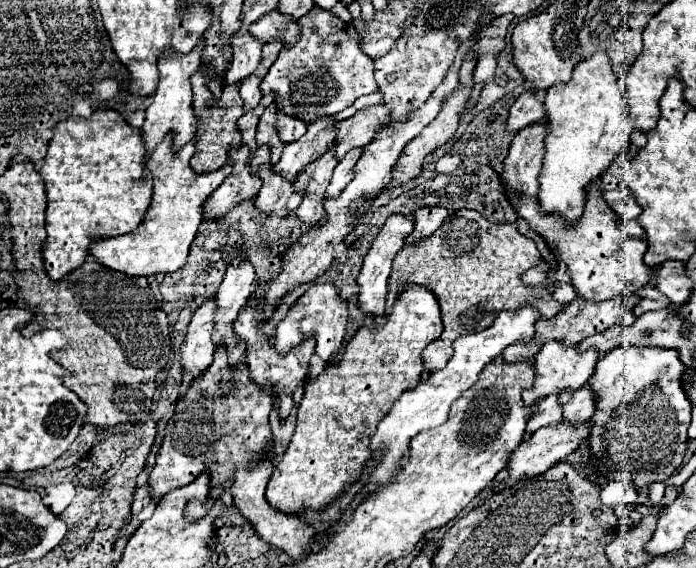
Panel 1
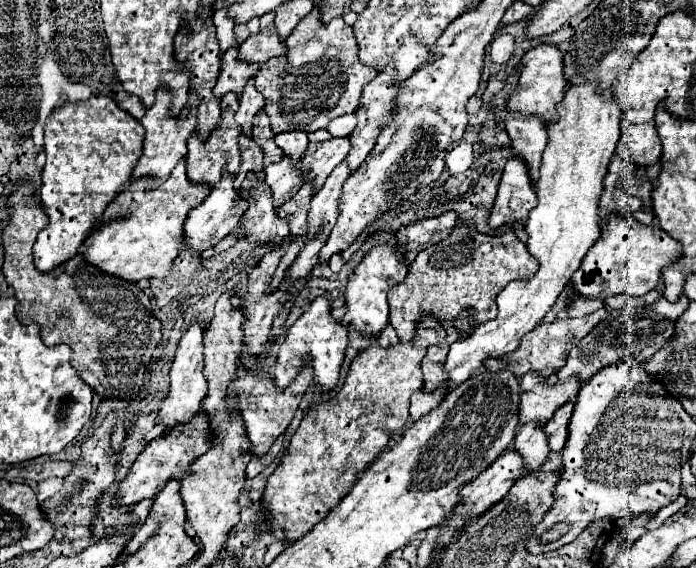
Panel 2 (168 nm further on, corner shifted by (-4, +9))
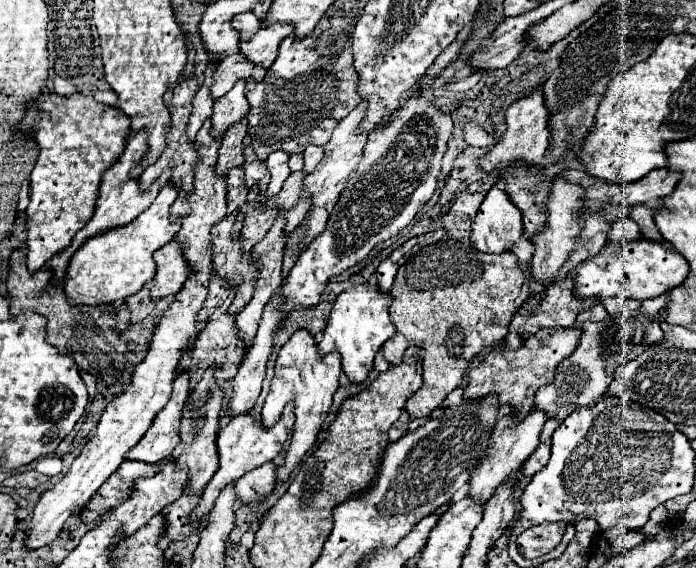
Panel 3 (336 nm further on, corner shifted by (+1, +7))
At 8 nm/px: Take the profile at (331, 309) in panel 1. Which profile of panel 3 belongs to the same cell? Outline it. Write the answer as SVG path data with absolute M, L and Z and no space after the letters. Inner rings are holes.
M300 329L280 349L274 369L276 369L276 373L272 379L272 387L270 387L270 393L262 407L262 423L264 423L264 427L274 427L276 421L280 419L286 403L294 403L294 415L296 415L290 443L286 447L282 463L276 469L276 483L282 483L290 477L292 469L302 461L306 451L316 443L316 437L326 421L328 411L330 411L332 397L338 389L338 379L340 379L342 367L340 367L340 355L330 353L322 359L318 355L314 337L306 329Z

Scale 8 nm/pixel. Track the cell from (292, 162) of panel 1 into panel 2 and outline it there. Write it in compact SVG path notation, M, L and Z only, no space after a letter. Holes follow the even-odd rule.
M283 157L281 163L273 163L265 167L265 183L273 191L273 203L275 207L283 205L287 199L291 199L303 185L301 177L297 177L297 169L301 169L301 161L293 165L287 157Z

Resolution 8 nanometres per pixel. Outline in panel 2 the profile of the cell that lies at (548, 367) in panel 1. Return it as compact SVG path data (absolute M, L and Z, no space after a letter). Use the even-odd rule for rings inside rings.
M527 373L519 379L521 383L521 403L519 403L519 425L527 423L527 421L541 421L541 423L547 423L553 413L557 411L557 407L561 407L563 403L567 403L569 399L575 399L577 393L579 393L579 387L581 387L581 379L577 377L569 377L569 381L559 381L557 379L557 373L553 373L551 377L543 379L541 373Z

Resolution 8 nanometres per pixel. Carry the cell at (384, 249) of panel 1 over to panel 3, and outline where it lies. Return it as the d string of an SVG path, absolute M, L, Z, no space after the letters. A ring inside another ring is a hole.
M368 283L356 285L356 287L338 295L338 299L330 311L330 319L328 319L328 325L324 329L322 341L318 345L318 355L324 357L324 355L334 353L334 351L340 353L342 371L350 383L364 383L366 381L366 377L372 369L374 355L382 349L382 345L388 339L392 339L394 325L388 317L390 303L392 303L390 293L380 293L376 285L368 287Z

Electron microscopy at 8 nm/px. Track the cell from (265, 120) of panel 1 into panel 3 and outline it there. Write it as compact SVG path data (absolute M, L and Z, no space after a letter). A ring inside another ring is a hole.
M248 147L248 149L244 151L244 157L246 157L246 161L244 161L244 165L242 165L242 169L244 169L244 183L246 183L248 189L250 189L252 185L258 185L258 189L264 193L266 187L268 187L268 183L270 183L270 175L268 175L266 163L260 161L260 159L256 157L256 153L250 151L250 149L252 149L252 147Z

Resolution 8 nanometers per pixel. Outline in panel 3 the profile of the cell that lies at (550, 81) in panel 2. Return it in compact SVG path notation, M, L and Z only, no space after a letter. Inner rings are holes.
M542 89L534 91L526 99L520 99L516 103L512 103L506 111L506 121L508 121L506 133L498 139L498 143L482 159L476 161L478 169L492 175L492 173L502 171L504 167L508 167L508 163L514 163L514 159L524 159L524 163L532 163L534 167L542 165L542 159L544 159L546 149L548 149L548 141L550 141L550 131L548 131L548 119L546 117L548 117L548 111L544 107Z

